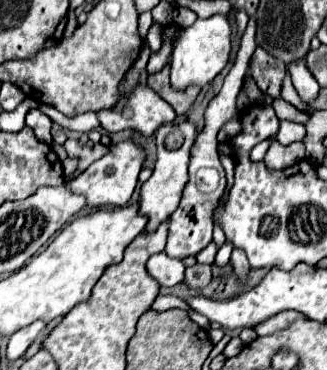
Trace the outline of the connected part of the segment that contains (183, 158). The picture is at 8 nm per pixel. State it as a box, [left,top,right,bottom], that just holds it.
[139,122,195,232]

